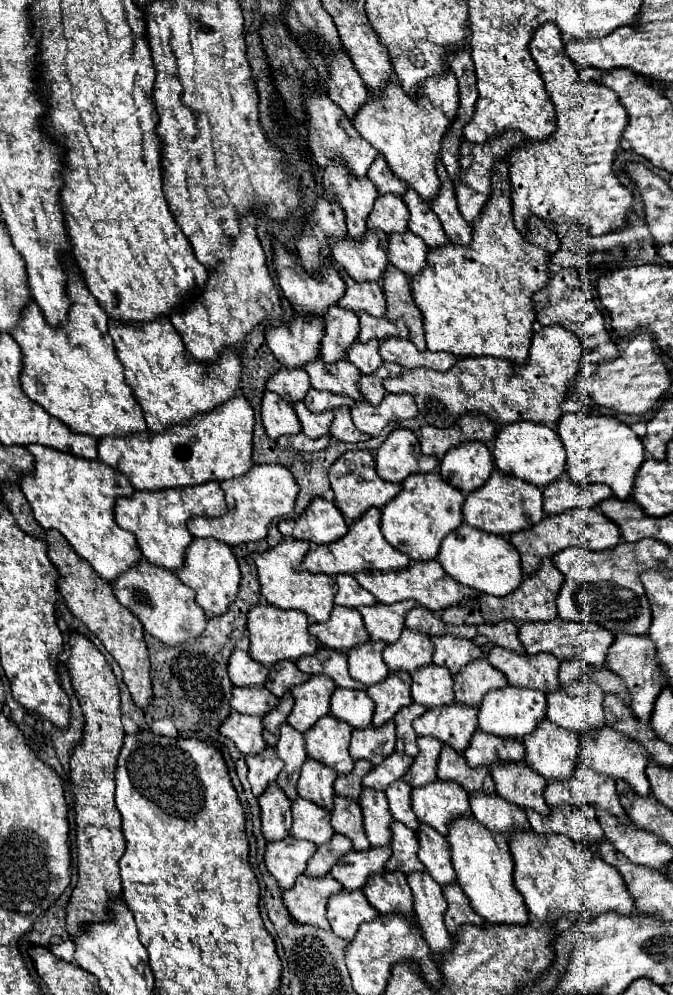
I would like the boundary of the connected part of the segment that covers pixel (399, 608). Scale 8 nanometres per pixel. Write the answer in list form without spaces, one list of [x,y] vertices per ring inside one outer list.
[[[402,600],[388,606],[374,604],[372,608],[358,608],[358,612],[362,614],[366,630],[374,642],[384,640],[392,644],[400,638],[400,632],[404,628],[404,614],[414,606],[414,600]]]

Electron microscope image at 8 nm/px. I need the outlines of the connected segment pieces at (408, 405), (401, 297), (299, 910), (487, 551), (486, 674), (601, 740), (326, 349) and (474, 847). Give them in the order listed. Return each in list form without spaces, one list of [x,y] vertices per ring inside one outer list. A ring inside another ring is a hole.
[[[386,392],[384,400],[376,406],[368,404],[366,400],[356,402],[352,408],[352,420],[356,424],[356,428],[368,436],[378,436],[378,432],[396,420],[406,420],[406,418],[414,418],[418,414],[418,408],[412,400],[412,396],[408,396],[406,392],[400,394],[390,394]]]
[[[388,264],[388,272],[384,272],[384,280],[380,280],[380,284],[386,296],[386,318],[392,322],[396,318],[402,318],[410,330],[410,340],[418,350],[426,350],[422,314],[414,304],[408,276]]]
[[[304,874],[288,892],[284,892],[284,904],[296,920],[330,930],[326,920],[326,904],[336,892],[340,892],[340,884],[336,884],[332,876],[320,876],[320,880],[312,880],[312,876]]]
[[[466,522],[442,540],[438,562],[442,564],[444,572],[456,582],[492,596],[506,596],[514,592],[522,582],[520,554],[516,552],[516,548],[512,548],[508,538],[480,532],[478,528],[472,528]]]
[[[486,658],[466,664],[454,676],[456,700],[466,706],[480,706],[484,694],[492,688],[504,688],[508,684],[506,676],[500,670],[494,670]]]
[[[606,726],[606,728],[600,728],[600,732],[596,732],[596,736],[585,735],[581,739],[578,759],[598,774],[604,774],[610,778],[618,778],[618,776],[624,778],[640,796],[650,794],[650,784],[644,774],[648,756],[644,756],[644,750],[640,748],[640,744],[632,744],[632,740],[628,740],[628,736],[624,736],[622,732],[612,732],[612,728]]]
[[[334,304],[324,316],[324,344],[320,346],[320,356],[324,362],[336,362],[346,358],[346,350],[358,338],[358,316]]]
[[[464,816],[464,820],[452,820],[452,824],[448,824],[446,840],[452,852],[456,880],[470,898],[472,908],[488,924],[526,924],[528,910],[520,892],[514,888],[514,862],[510,856],[508,838],[500,832],[488,832],[488,828],[484,828],[474,816]]]

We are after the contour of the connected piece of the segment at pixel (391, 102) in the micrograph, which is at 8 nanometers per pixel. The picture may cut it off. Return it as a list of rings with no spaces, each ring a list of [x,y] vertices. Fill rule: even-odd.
[[[450,70],[440,76],[430,76],[420,84],[420,100],[412,100],[412,96],[404,94],[398,80],[390,80],[380,94],[370,90],[368,94],[372,94],[372,100],[368,100],[368,108],[360,108],[360,116],[352,120],[354,128],[386,158],[390,170],[400,180],[408,182],[410,188],[416,188],[416,192],[430,202],[440,190],[440,180],[436,176],[440,142],[458,112],[460,98],[456,76]]]

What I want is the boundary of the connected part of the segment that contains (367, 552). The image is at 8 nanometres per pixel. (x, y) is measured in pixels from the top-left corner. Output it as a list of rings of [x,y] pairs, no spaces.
[[[368,508],[360,520],[352,522],[348,534],[324,546],[312,546],[304,556],[302,568],[316,574],[358,574],[362,570],[400,570],[410,564],[408,556],[392,548],[380,532],[380,508]]]

